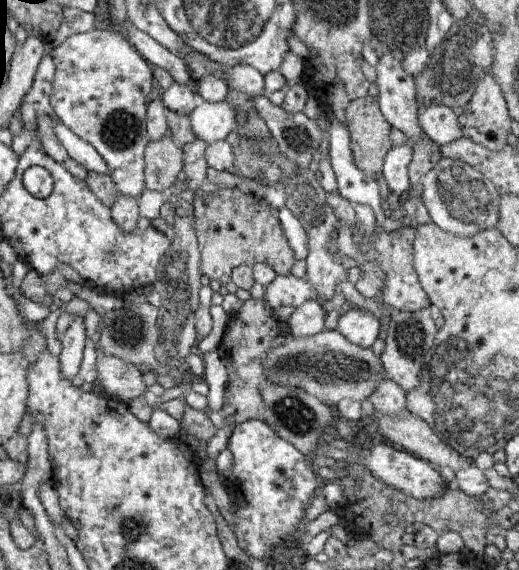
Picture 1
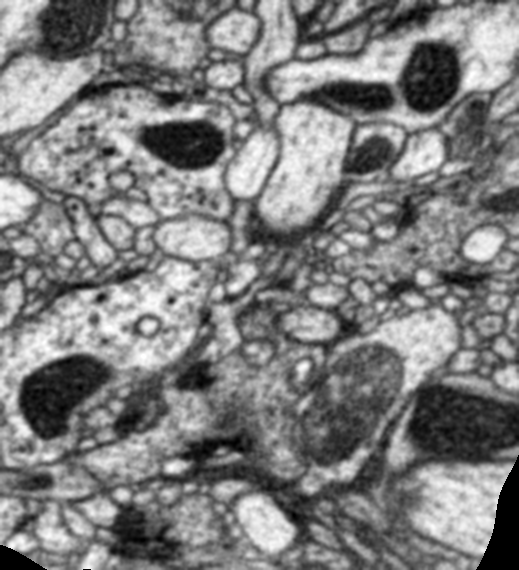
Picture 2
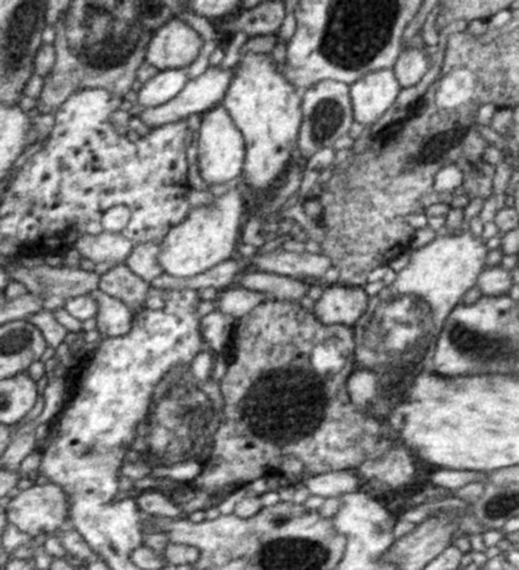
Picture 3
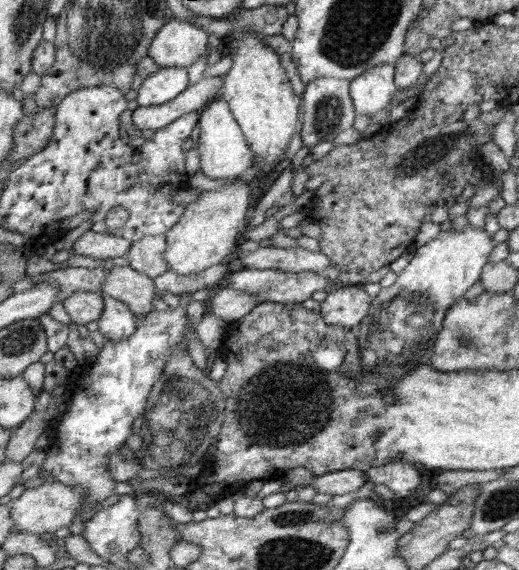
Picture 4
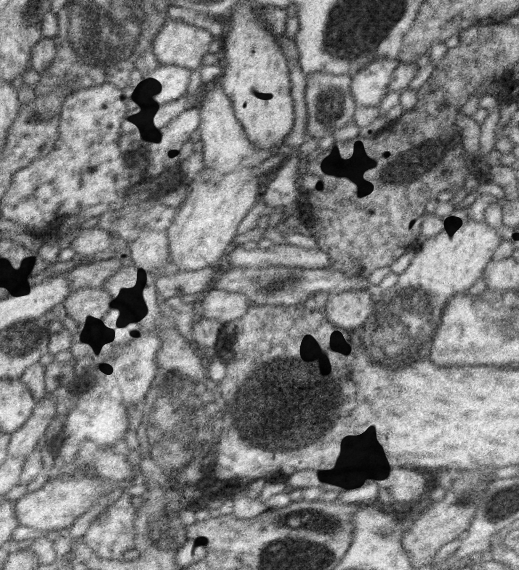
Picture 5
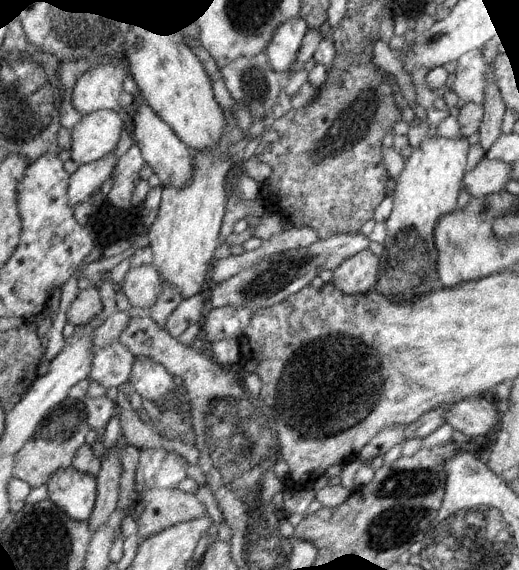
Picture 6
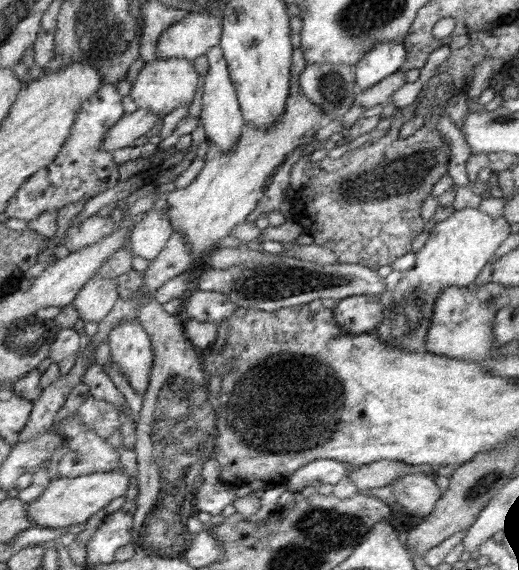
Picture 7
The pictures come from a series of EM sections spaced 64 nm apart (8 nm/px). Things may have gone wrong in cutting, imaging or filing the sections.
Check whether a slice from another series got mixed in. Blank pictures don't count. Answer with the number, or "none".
1

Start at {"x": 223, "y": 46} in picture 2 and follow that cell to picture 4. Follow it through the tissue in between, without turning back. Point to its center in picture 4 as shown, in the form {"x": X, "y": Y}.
{"x": 180, "y": 45}

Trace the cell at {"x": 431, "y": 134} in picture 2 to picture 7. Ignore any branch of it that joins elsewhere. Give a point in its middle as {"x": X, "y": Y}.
{"x": 385, "y": 59}

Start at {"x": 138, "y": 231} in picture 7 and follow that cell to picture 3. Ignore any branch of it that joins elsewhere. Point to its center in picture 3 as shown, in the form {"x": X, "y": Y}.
{"x": 143, "y": 262}

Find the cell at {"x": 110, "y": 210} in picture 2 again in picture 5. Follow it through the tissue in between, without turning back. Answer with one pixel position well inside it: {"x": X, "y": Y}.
{"x": 90, "y": 243}

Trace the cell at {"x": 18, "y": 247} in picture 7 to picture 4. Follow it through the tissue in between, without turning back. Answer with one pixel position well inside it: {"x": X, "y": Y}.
{"x": 14, "y": 265}

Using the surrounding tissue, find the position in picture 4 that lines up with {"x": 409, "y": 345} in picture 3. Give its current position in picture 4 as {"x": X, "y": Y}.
{"x": 409, "y": 345}

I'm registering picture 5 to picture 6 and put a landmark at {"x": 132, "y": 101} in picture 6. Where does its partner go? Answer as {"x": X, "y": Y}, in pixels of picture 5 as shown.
{"x": 211, "y": 67}

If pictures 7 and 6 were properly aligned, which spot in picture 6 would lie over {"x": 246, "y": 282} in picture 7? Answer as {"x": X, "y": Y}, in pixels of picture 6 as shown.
{"x": 246, "y": 287}

